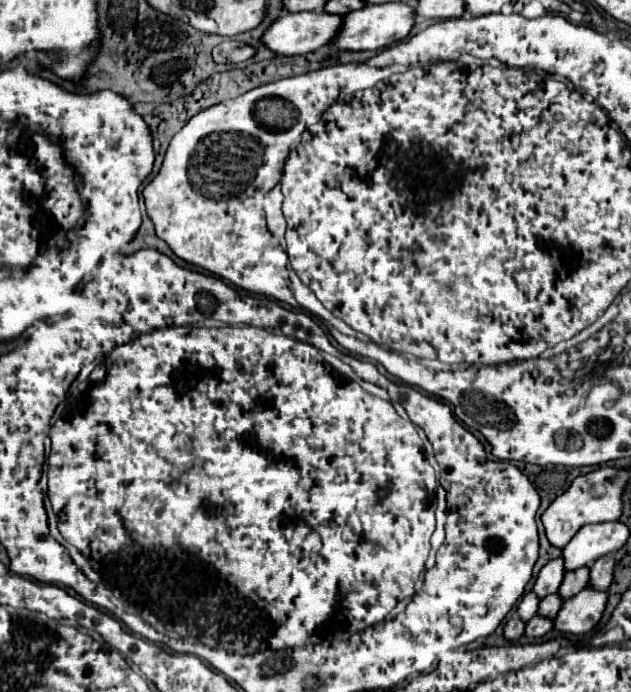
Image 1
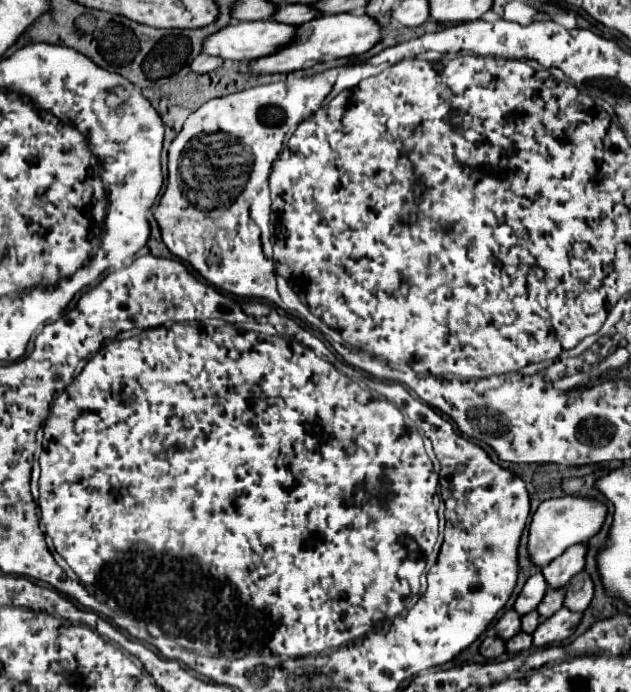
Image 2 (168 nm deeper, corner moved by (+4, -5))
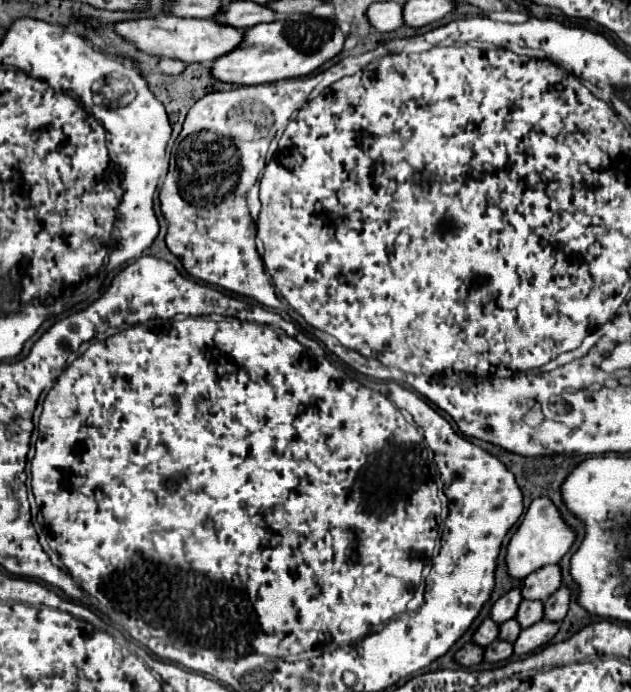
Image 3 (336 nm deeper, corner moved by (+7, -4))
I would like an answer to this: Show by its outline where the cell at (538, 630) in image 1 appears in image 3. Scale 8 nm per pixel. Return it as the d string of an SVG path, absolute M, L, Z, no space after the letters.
M495 640L485 648L485 662L501 662L513 656L513 644L505 640Z

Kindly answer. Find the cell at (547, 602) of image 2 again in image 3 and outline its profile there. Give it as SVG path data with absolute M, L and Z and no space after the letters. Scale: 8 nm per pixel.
M523 600L523 604L519 606L519 612L517 612L517 620L519 620L519 624L523 624L523 628L543 620L543 602L541 600Z

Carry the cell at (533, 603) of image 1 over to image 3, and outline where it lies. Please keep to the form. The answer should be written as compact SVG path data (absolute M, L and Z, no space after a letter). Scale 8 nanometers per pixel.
M487 618L473 634L473 642L477 642L479 646L489 646L493 640L497 640L497 636L499 636L499 624L493 622L491 618Z

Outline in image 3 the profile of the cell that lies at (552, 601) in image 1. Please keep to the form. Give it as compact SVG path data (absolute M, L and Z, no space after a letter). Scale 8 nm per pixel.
M511 618L511 620L507 620L507 622L501 624L501 632L499 632L499 636L501 636L503 640L507 640L507 642L515 642L517 636L519 636L519 632L521 632L519 622L517 622L515 618Z

